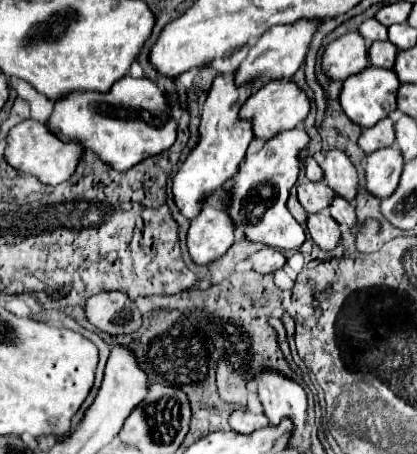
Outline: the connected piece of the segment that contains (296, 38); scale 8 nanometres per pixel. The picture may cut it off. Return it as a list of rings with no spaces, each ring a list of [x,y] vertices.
[[[299,20],[299,24],[283,24],[283,26],[273,26],[269,32],[265,32],[249,50],[249,56],[239,64],[237,70],[237,84],[265,78],[289,78],[297,72],[297,68],[303,64],[305,54],[311,46],[311,40],[315,36],[315,28],[319,28],[323,20]]]

